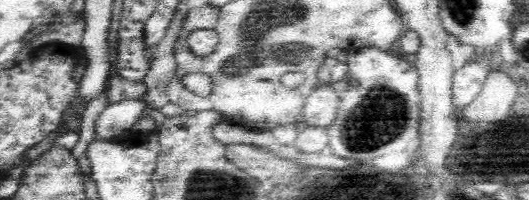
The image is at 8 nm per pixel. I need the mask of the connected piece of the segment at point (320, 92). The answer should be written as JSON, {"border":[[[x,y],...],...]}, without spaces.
{"border":[[[321,85],[307,99],[301,119],[309,127],[329,127],[337,117],[339,101],[341,101],[339,95],[329,85]]]}

